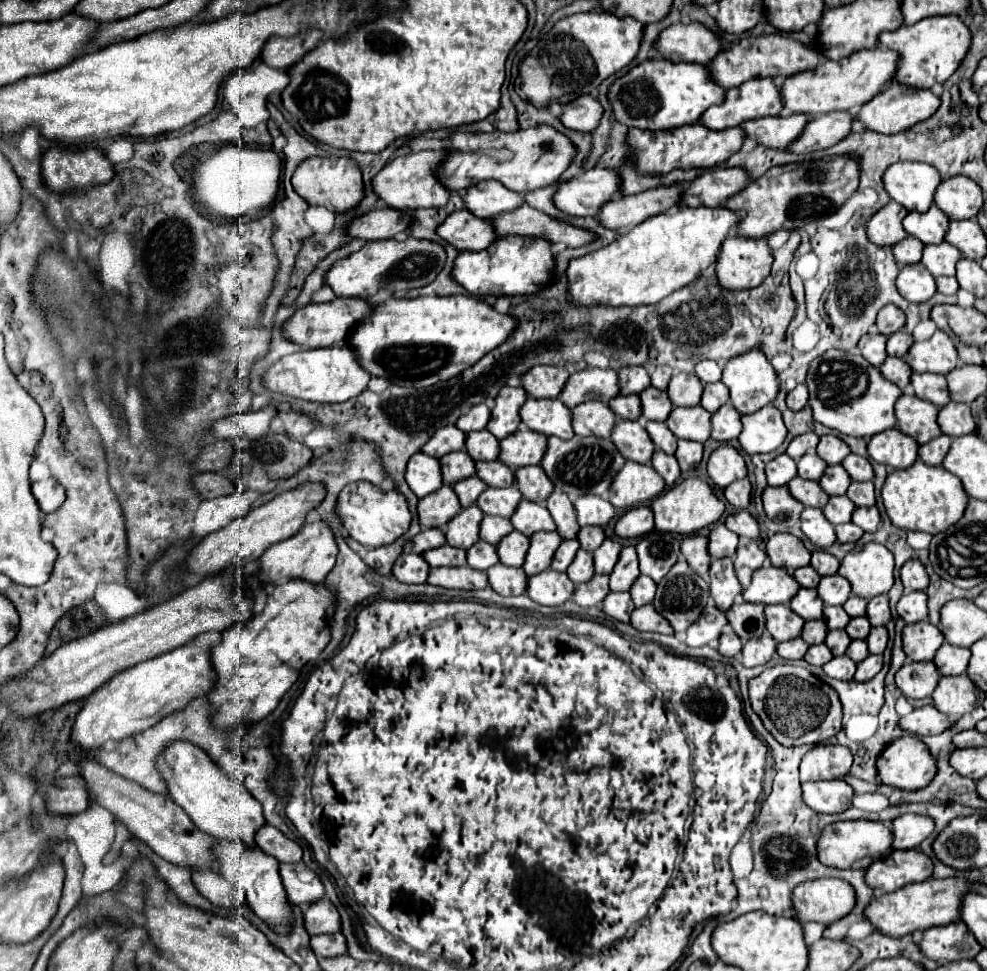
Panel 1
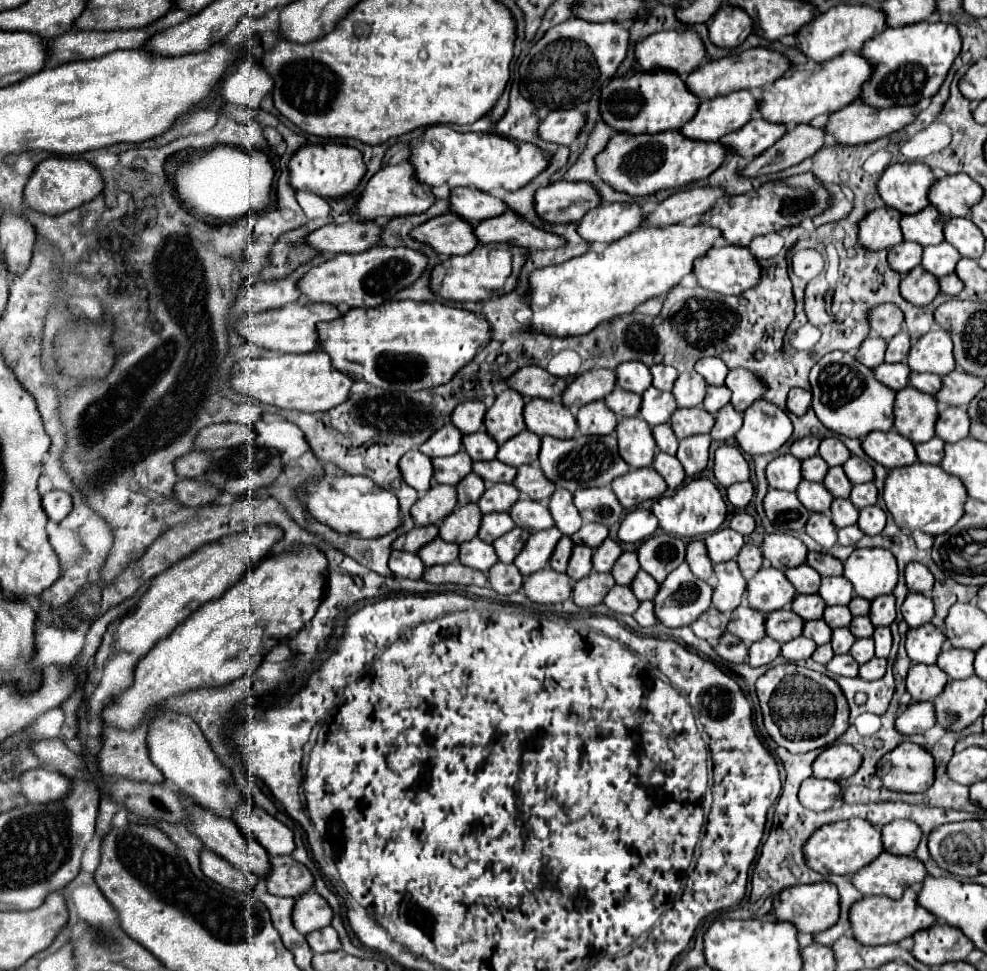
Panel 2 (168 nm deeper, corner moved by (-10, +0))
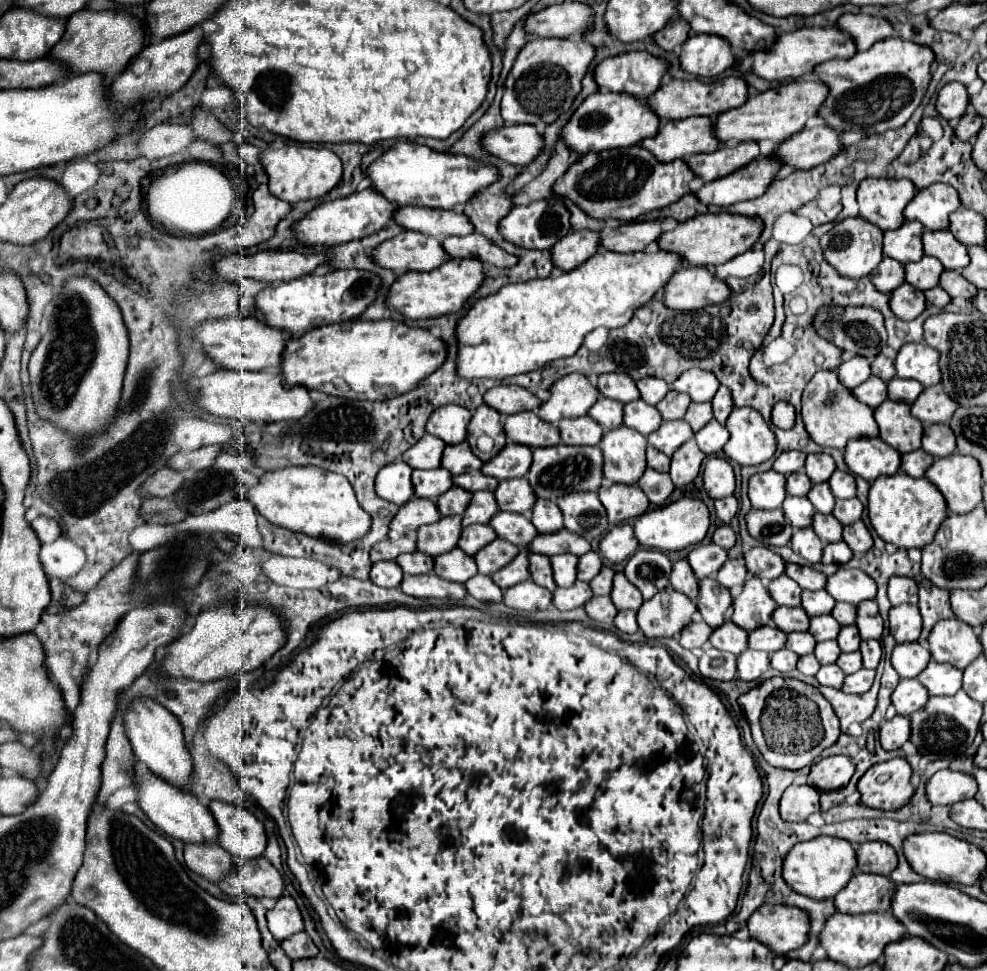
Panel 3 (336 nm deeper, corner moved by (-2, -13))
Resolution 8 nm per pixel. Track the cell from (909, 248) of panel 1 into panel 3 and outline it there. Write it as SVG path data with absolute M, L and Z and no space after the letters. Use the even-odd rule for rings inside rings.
M883 257L883 261L871 273L871 283L881 293L891 293L903 281L905 281L903 279L903 265L901 263L895 263L895 259Z

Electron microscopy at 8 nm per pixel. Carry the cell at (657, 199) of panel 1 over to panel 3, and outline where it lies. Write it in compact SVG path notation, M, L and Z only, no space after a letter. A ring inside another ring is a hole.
M575 231L565 235L555 243L555 247L551 247L553 267L563 271L579 267L581 263L585 263L585 259L597 253L595 243L599 243L599 233L595 231Z

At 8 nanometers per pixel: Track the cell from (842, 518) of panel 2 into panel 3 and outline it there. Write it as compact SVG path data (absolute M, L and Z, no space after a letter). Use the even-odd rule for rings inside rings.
M815 513L813 517L813 531L817 533L817 537L823 543L835 543L841 541L841 531L843 525L833 517L833 515L823 515L823 513Z

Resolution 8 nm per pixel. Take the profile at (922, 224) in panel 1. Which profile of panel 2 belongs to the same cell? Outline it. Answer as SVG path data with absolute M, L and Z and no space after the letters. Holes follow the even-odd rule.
M927 206L917 214L901 218L901 230L905 240L917 242L921 246L941 244L945 240L943 226L945 226L945 216L935 206Z

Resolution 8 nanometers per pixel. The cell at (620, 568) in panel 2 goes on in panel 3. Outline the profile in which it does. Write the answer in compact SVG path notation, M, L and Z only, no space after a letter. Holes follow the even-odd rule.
M603 567L599 571L597 577L591 579L591 589L593 589L593 595L609 595L611 593L611 583L613 583L613 575L615 571L611 567Z

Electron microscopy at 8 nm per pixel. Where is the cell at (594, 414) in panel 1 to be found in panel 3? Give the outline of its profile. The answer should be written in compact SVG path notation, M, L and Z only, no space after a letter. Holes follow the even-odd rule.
M589 415L577 419L561 419L559 433L567 445L597 445L603 437L603 429Z

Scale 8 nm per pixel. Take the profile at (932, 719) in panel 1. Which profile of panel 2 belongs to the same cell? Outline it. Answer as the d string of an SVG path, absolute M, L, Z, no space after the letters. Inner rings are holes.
M919 702L909 706L907 712L903 712L897 722L895 722L897 730L901 734L923 734L925 730L935 726L935 708L931 702Z

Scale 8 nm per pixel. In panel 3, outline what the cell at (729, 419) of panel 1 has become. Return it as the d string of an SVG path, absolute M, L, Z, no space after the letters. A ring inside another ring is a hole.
M711 419L707 423L707 427L703 427L699 433L695 433L695 439L697 439L697 445L703 453L715 455L723 449L729 435L727 435L727 429L717 419Z

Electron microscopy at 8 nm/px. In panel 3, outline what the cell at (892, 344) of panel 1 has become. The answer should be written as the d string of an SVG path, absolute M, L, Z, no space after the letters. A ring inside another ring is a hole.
M879 353L875 357L875 361L871 363L871 375L877 375L881 377L883 381L889 381L895 377L895 367L893 367L893 359L885 357L883 353Z

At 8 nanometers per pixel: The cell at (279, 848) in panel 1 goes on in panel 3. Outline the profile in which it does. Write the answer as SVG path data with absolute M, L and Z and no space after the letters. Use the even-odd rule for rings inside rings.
M211 801L209 811L213 813L215 823L219 827L217 843L225 851L249 859L263 855L267 845L265 829L263 823L251 811L225 801Z

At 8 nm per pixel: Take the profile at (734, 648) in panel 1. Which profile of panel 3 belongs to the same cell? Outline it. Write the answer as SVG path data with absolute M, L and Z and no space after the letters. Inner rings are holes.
M707 647L699 659L699 671L703 679L711 681L731 681L735 677L737 669L737 657L727 655L725 651Z

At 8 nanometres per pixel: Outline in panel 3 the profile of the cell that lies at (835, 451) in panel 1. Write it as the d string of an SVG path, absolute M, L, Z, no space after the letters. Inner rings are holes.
M815 453L815 455L807 455L805 461L805 473L811 479L811 483L823 483L827 481L835 471L835 461L831 455L825 453Z

